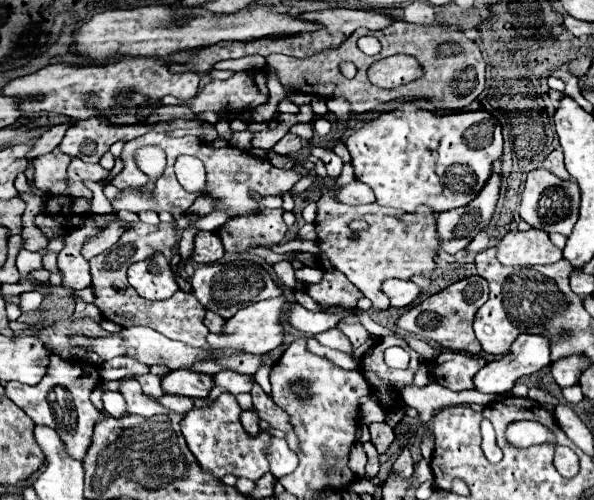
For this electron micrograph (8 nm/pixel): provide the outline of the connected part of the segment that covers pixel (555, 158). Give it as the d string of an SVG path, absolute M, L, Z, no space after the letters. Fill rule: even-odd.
M553 150L553 152L543 160L543 168L547 168L551 174L559 176L561 180L567 180L567 178L569 178L569 174L567 174L567 170L565 170L565 166L563 166L563 152L561 152L561 150Z

